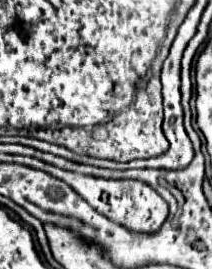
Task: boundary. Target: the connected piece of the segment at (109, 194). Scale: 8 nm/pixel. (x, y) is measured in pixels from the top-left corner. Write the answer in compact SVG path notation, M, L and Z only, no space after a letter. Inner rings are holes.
M16 156L16 160L22 166L38 168L38 170L42 170L42 172L46 172L46 174L50 174L50 176L62 180L62 182L66 182L96 212L102 212L108 220L114 220L116 224L122 224L124 228L130 228L132 232L156 234L164 226L164 222L168 220L168 204L156 194L156 190L152 190L148 184L144 184L140 180L102 180L102 178L92 178L92 176L84 176L84 174L76 174L76 172L66 172L66 170L60 170L60 168L50 166L46 162L40 162L36 158Z

